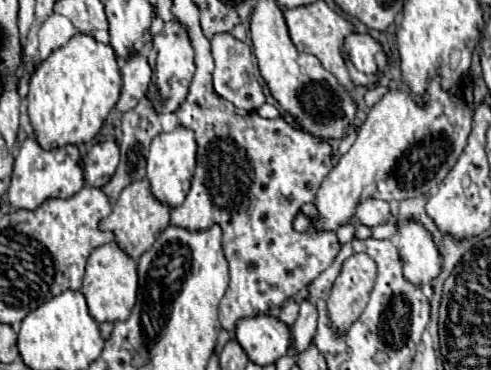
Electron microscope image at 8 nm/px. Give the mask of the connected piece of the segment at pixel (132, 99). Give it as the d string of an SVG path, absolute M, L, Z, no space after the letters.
M142 51L134 53L120 69L124 87L122 87L122 95L116 103L116 109L120 111L130 111L132 107L138 105L138 101L146 95L150 79L152 79L152 69L148 65L148 59Z

